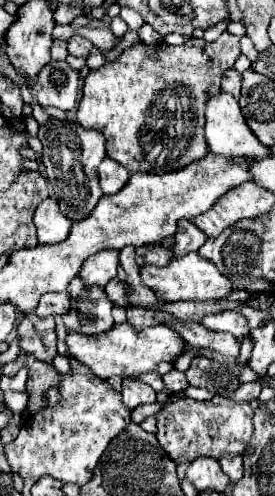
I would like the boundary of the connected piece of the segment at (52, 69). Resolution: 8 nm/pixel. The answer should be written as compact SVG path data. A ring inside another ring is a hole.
M64 59L50 61L36 79L32 79L30 91L42 107L56 107L62 111L70 111L76 107L76 91L78 91L80 75L74 71Z

